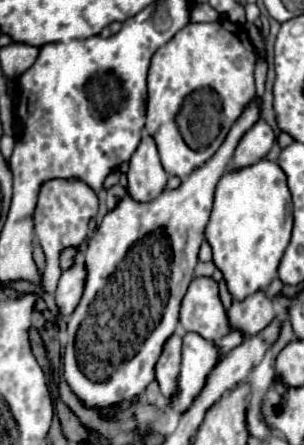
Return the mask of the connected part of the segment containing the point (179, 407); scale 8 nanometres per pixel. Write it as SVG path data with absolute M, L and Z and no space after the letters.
M195 332L183 336L183 360L177 380L177 392L167 400L167 408L175 412L185 412L191 408L193 400L201 394L207 376L219 364L221 350L217 344L205 340Z

